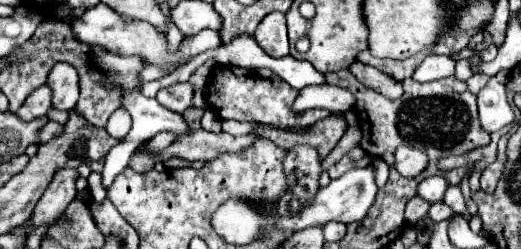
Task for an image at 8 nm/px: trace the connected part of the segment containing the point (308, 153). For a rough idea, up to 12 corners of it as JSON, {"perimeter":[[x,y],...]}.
{"perimeter":[[310,146],[284,158],[296,202],[320,188],[320,158]]}

